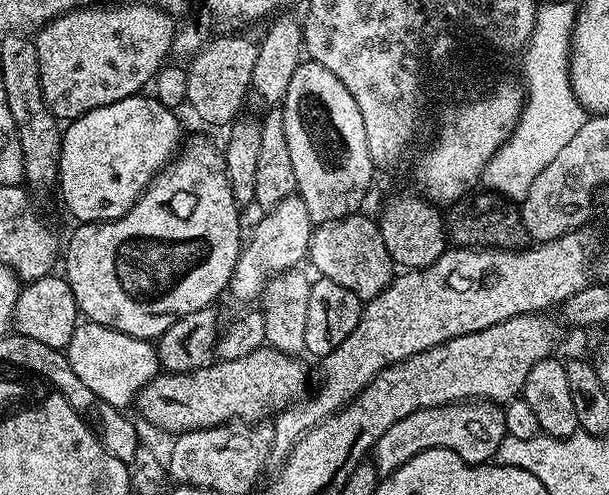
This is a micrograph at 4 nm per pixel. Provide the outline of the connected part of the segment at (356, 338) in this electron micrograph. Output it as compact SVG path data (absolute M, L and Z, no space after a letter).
M585 230L568 232L519 249L449 246L431 266L402 271L378 296L362 307L355 330L351 330L348 338L320 361L322 384L318 386L317 393L314 396L306 395L296 404L276 413L271 424L273 445L269 451L270 461L285 461L293 447L316 424L320 424L328 416L334 416L345 405L350 404L384 368L403 362L423 350L431 350L431 346L442 344L451 338L502 324L512 316L541 314L549 310L545 308L552 304L563 305L565 300L591 284L589 267L593 264L593 240L587 233Z

